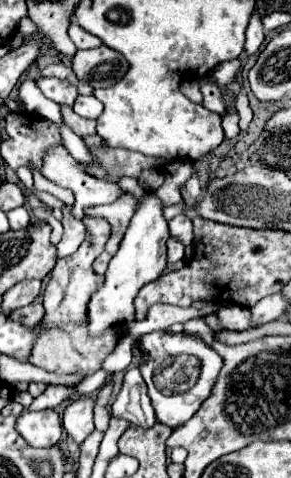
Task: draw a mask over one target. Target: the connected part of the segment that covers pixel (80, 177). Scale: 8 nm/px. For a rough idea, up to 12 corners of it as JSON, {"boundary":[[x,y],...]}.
{"boundary":[[65,147],[45,155],[41,173],[75,193],[71,211],[113,203],[119,185],[87,175]]}

